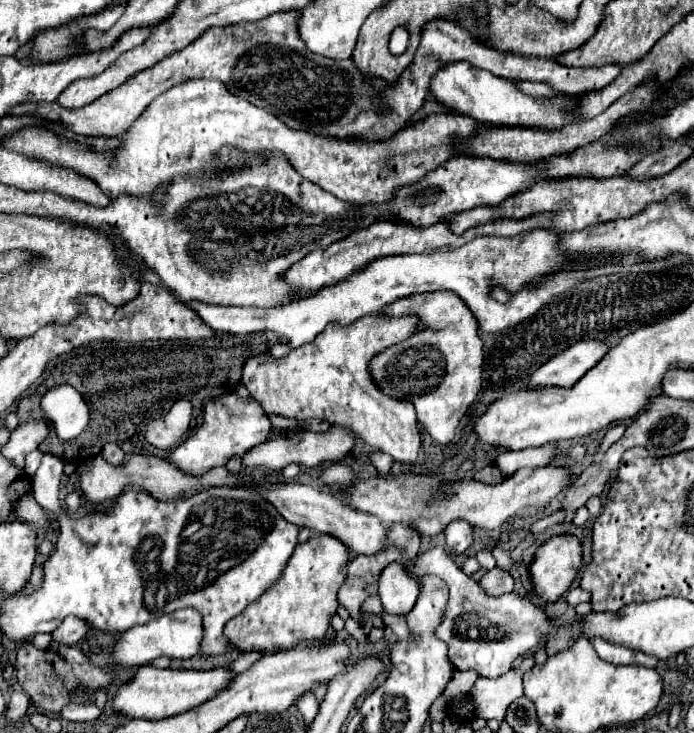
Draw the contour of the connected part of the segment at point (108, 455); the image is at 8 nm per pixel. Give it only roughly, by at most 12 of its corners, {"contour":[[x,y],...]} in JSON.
{"contour":[[115,442],[105,444],[101,450],[107,462],[121,466],[123,450]]}

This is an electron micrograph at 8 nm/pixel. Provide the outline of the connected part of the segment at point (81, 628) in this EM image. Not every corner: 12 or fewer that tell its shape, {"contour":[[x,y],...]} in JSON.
{"contour":[[77,616],[65,618],[51,634],[53,650],[75,646],[89,634],[89,624]]}

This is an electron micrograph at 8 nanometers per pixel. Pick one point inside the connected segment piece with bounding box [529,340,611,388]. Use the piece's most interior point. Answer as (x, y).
(564, 369)

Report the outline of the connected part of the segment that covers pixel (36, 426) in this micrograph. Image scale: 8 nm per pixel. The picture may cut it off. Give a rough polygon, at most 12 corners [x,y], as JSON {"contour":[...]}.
{"contour":[[47,418],[21,422],[3,446],[5,458],[23,466],[47,438]]}

